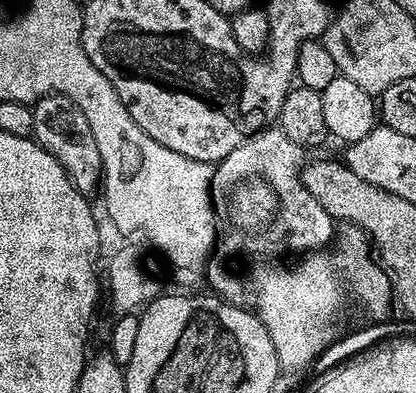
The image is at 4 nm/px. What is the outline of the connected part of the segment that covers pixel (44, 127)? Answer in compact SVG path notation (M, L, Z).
M50 94L41 97L32 105L35 126L32 139L42 144L47 151L67 170L67 178L79 190L79 194L87 197L94 195L93 191L100 189L103 184L101 171L103 170L103 158L99 158L99 145L95 143L95 134L91 134L91 125L75 102L66 96Z

